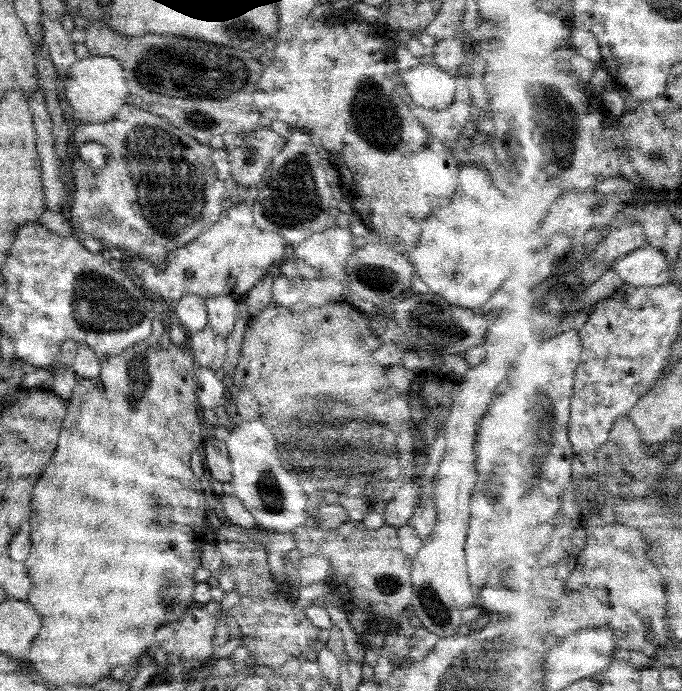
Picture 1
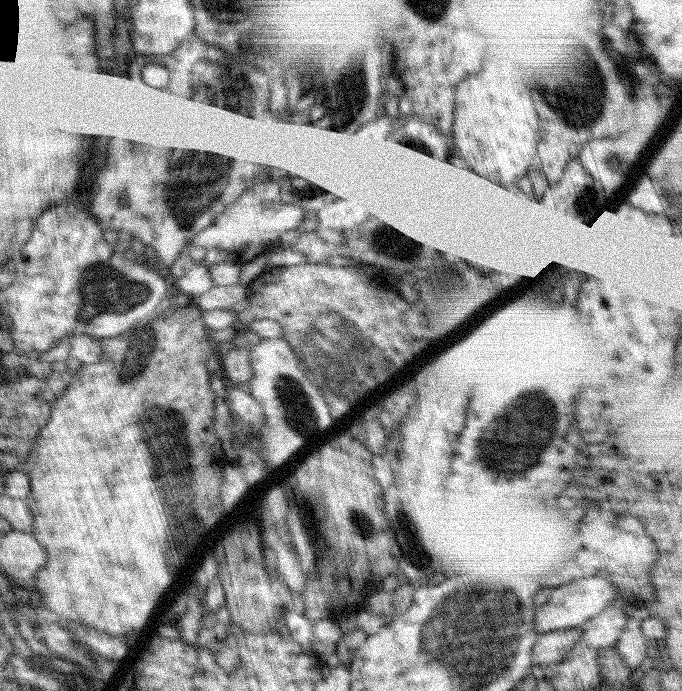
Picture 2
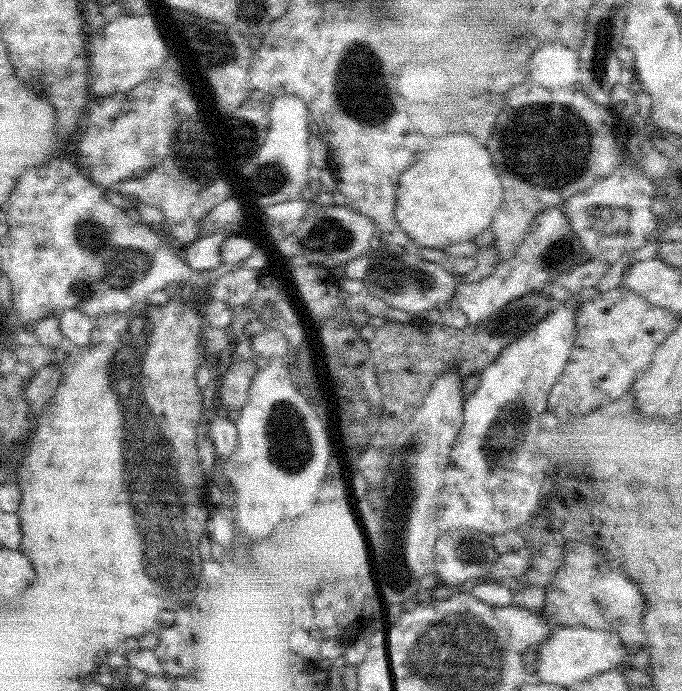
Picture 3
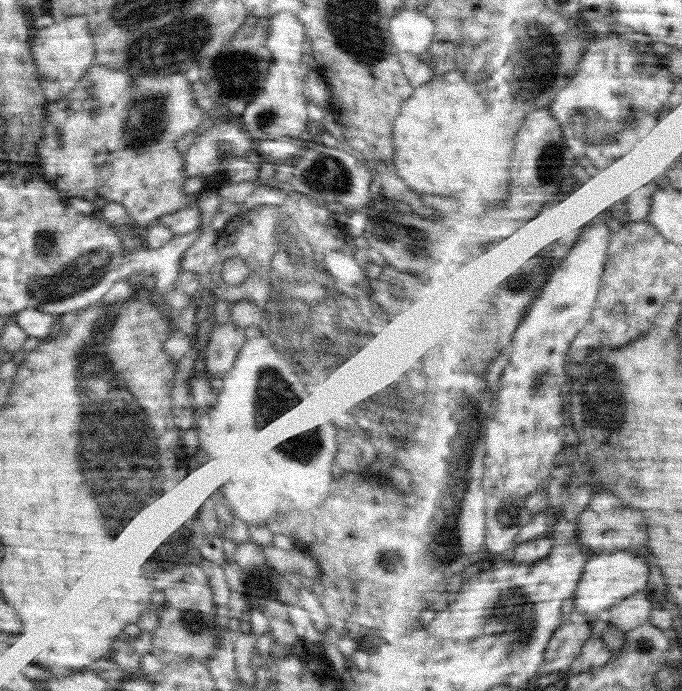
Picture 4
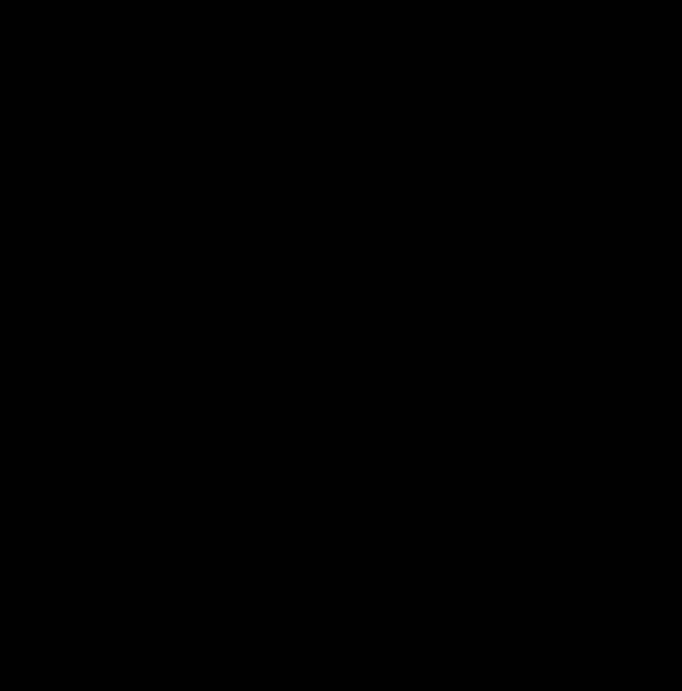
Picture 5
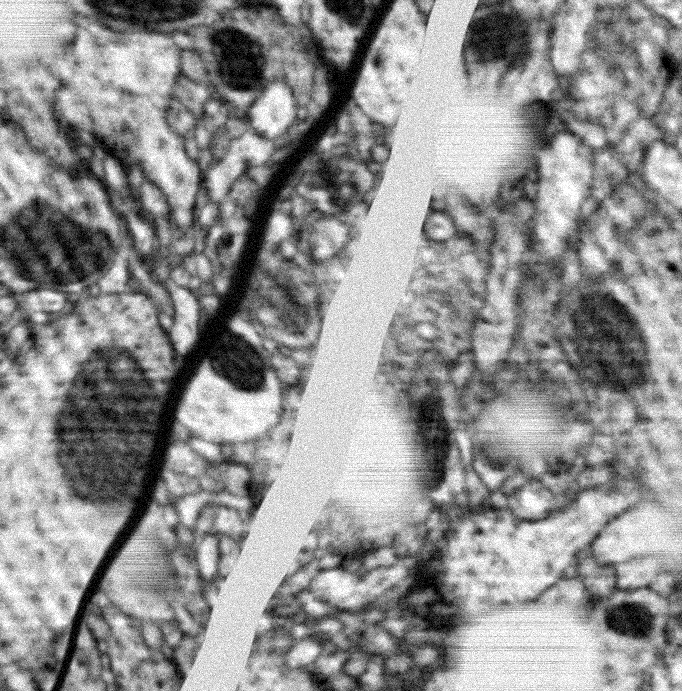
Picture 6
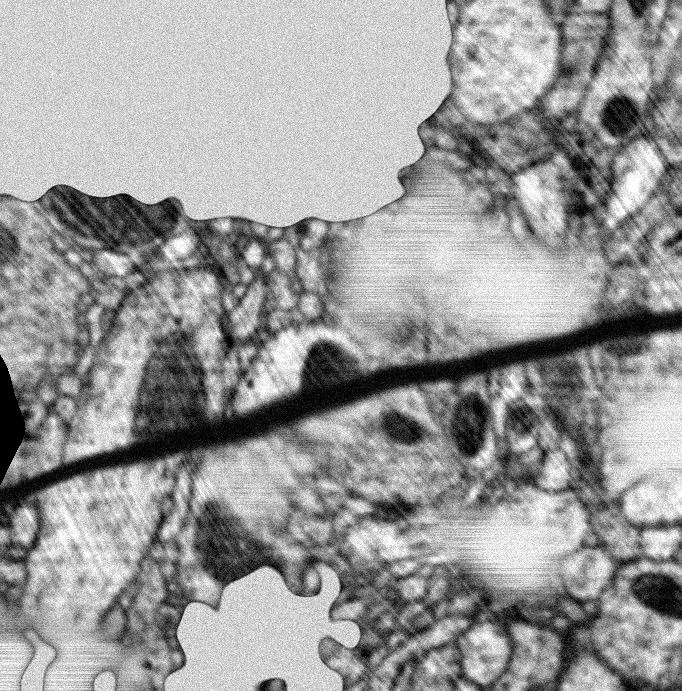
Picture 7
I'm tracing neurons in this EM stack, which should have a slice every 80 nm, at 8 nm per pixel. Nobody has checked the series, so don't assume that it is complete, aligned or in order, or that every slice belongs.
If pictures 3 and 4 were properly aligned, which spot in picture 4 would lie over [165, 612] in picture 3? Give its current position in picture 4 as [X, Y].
[158, 593]

